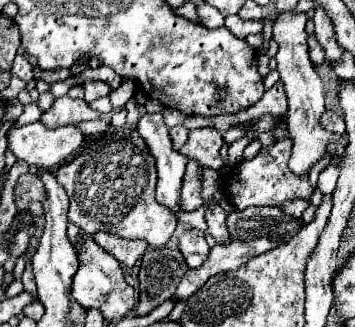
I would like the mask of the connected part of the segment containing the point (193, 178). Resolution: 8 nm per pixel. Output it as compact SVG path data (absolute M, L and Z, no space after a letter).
M188 161L184 183L182 183L182 195L180 195L180 209L182 211L196 211L202 207L200 197L200 165L196 161Z

